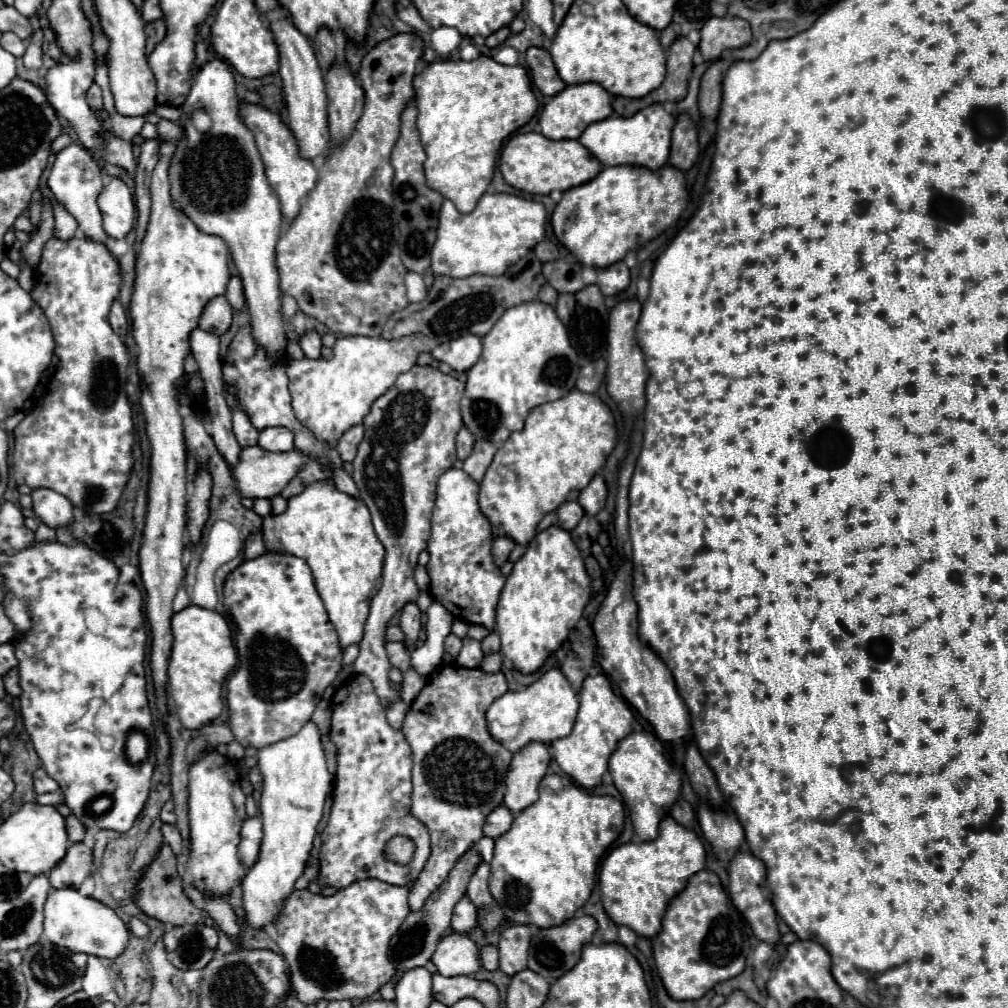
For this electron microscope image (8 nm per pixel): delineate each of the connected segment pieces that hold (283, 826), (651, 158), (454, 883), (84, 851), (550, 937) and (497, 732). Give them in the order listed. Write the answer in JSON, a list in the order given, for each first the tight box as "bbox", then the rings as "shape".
[{"bbox":[242,721,334,929],"shape":[[[312,721],[302,725],[300,733],[296,733],[284,741],[278,741],[276,745],[266,745],[264,749],[260,749],[258,751],[258,769],[264,775],[264,789],[262,789],[262,797],[260,797],[260,819],[262,819],[264,837],[262,837],[260,857],[254,863],[254,867],[246,873],[246,877],[242,881],[242,889],[244,889],[246,919],[252,927],[262,929],[266,923],[276,921],[278,913],[284,907],[286,897],[294,891],[296,879],[304,873],[306,861],[312,851],[312,839],[316,835],[316,825],[322,819],[324,801],[326,801],[326,795],[332,791],[334,777],[328,773],[324,749],[320,743],[320,733]]]},{"bbox":[580,103,674,169],"shape":[[[654,103],[646,109],[640,109],[632,117],[610,117],[588,125],[580,135],[580,143],[606,167],[612,165],[644,165],[648,169],[660,169],[670,155],[670,137],[672,137],[674,117],[666,113],[660,103]]]},{"bbox":[390,847,482,973],"shape":[[[476,847],[468,849],[468,853],[464,853],[464,857],[460,857],[460,861],[454,865],[454,869],[450,871],[448,879],[444,881],[444,885],[440,885],[440,889],[436,889],[436,893],[432,893],[428,897],[428,901],[424,903],[424,907],[416,913],[410,913],[406,917],[406,921],[400,925],[400,929],[394,933],[392,941],[390,941],[390,961],[394,963],[396,971],[404,973],[404,971],[410,971],[414,967],[422,967],[426,965],[426,961],[430,961],[440,937],[450,929],[450,919],[452,919],[452,911],[454,911],[454,905],[462,899],[466,887],[468,887],[468,881],[472,877],[472,873],[476,871],[476,867],[482,863],[482,857],[480,853],[476,851]]]},{"bbox":[48,843,92,889],"shape":[[[72,843],[66,857],[50,871],[48,879],[56,889],[78,889],[82,881],[92,873],[92,849],[84,843]]]},{"bbox":[528,915,598,983],"shape":[[[580,915],[580,917],[572,917],[572,919],[564,921],[564,925],[556,925],[552,929],[538,929],[532,935],[532,943],[530,943],[528,969],[532,969],[534,973],[542,975],[550,983],[556,981],[558,977],[562,977],[568,969],[572,969],[576,965],[576,961],[580,959],[582,947],[592,941],[592,935],[594,935],[596,927],[598,925],[596,925],[594,917]]]},{"bbox":[486,667,578,753],"shape":[[[554,667],[522,691],[506,691],[502,697],[498,697],[498,701],[494,701],[486,711],[488,731],[512,753],[516,753],[530,741],[542,741],[548,745],[554,739],[566,737],[572,731],[576,719],[576,705],[578,693],[572,689],[564,673]]]}]

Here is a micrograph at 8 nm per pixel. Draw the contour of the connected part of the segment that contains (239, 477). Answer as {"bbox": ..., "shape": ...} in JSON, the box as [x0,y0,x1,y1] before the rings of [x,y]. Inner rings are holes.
{"bbox":[232,445,308,499],"shape":[[[256,445],[256,447],[242,449],[240,463],[232,469],[232,475],[234,475],[234,481],[236,481],[240,495],[252,497],[252,499],[258,499],[258,497],[270,499],[270,497],[278,495],[290,483],[292,477],[296,477],[296,473],[306,465],[306,461],[308,461],[308,455],[298,449],[286,451],[286,453],[272,453],[272,451],[260,449]]]}

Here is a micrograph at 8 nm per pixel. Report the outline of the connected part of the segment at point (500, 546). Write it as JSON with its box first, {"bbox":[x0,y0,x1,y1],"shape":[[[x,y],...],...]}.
{"bbox":[492,537,514,567],"shape":[[[496,537],[494,539],[494,545],[492,545],[494,563],[500,567],[508,559],[508,555],[510,555],[512,549],[514,549],[514,541],[510,537]]]}

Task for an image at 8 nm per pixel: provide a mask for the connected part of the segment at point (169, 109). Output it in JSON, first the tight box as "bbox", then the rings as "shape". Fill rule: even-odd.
{"bbox":[156,105,180,121],"shape":[[[158,105],[156,115],[162,119],[168,119],[168,121],[180,121],[180,109],[172,107],[172,105]]]}

